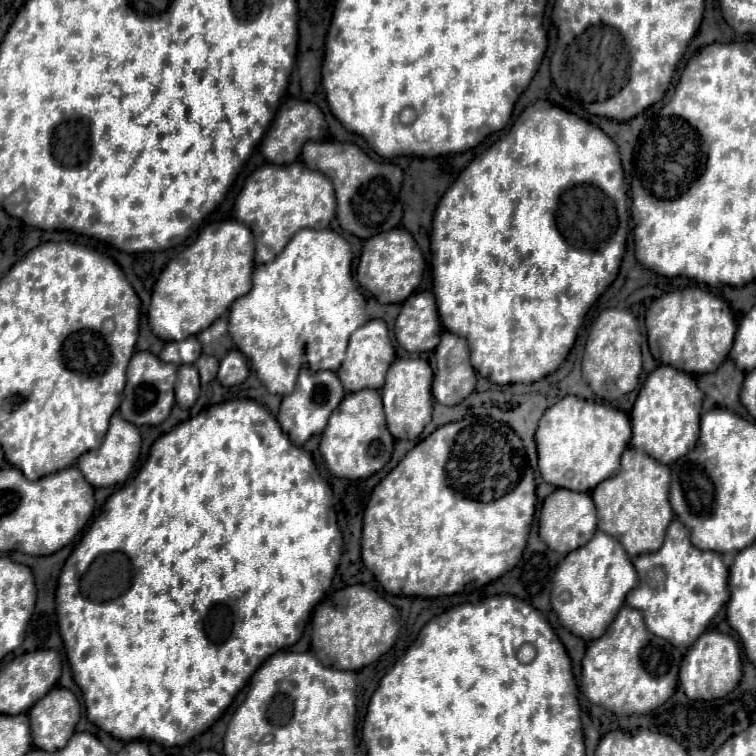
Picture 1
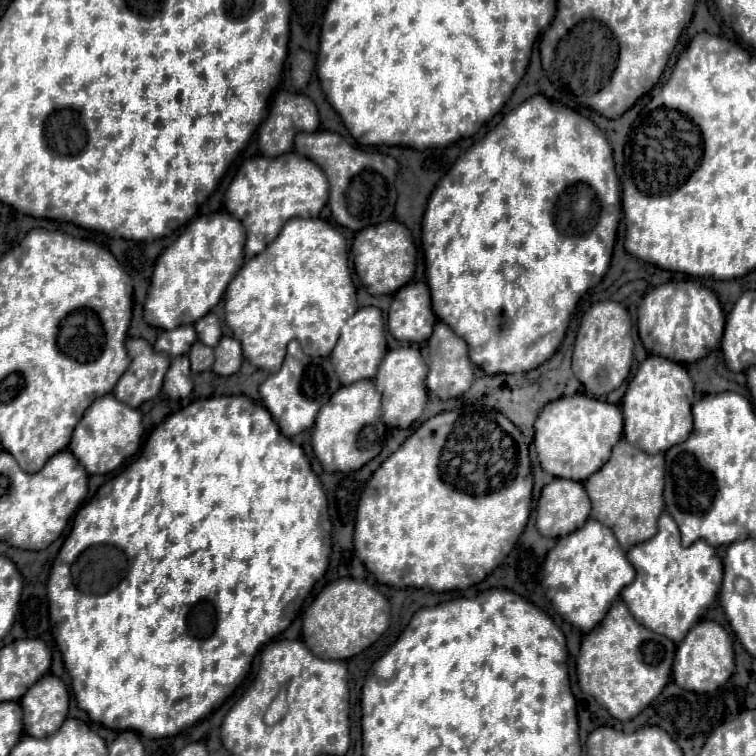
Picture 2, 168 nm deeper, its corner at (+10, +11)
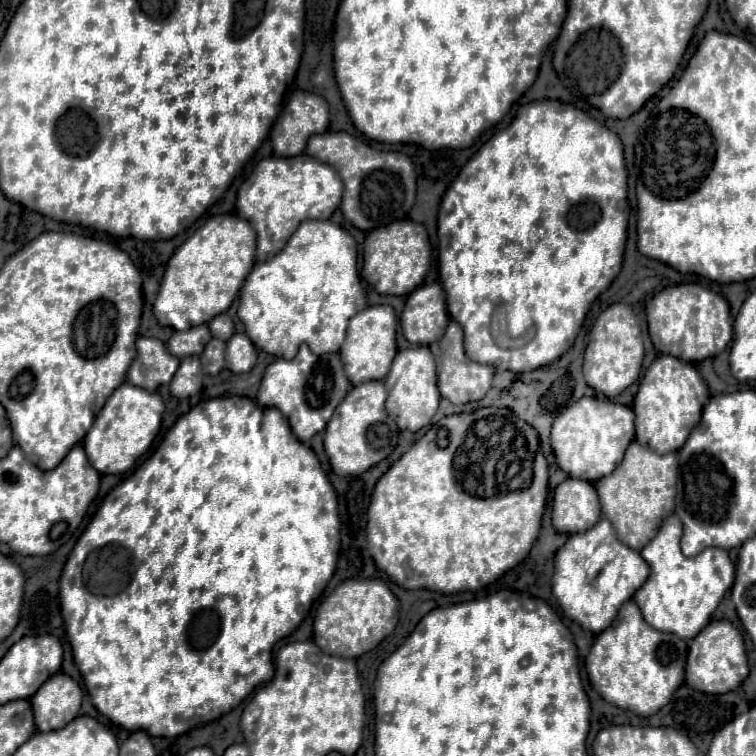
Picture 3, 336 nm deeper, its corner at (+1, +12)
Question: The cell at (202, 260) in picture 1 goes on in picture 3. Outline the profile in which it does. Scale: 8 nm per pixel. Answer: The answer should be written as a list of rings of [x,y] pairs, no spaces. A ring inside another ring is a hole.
[[[235,214],[209,218],[191,238],[187,238],[171,256],[153,314],[161,326],[185,330],[209,322],[213,316],[225,312],[237,296],[245,276],[253,268],[255,232],[251,224]]]

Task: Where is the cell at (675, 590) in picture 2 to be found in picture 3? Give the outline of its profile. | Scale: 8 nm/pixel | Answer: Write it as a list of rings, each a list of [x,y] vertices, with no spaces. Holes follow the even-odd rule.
[[[671,514],[659,528],[657,536],[641,550],[641,556],[651,566],[651,574],[635,592],[633,600],[641,608],[647,624],[661,628],[661,632],[673,632],[683,640],[691,640],[709,622],[719,600],[731,588],[735,580],[735,566],[725,548],[705,548],[697,556],[683,556],[679,548],[681,534],[683,526],[679,516]]]

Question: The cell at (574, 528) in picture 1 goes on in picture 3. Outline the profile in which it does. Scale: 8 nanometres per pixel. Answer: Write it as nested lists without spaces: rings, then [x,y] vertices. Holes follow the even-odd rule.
[[[567,478],[553,494],[551,522],[557,532],[577,534],[589,530],[601,518],[597,492],[591,482]]]

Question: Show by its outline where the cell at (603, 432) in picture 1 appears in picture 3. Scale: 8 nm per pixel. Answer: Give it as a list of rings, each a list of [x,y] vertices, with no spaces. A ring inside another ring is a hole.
[[[581,398],[573,406],[565,408],[553,422],[551,428],[551,448],[561,470],[571,478],[595,482],[603,476],[609,476],[619,462],[631,440],[635,438],[635,416],[629,406],[615,404],[609,400]]]

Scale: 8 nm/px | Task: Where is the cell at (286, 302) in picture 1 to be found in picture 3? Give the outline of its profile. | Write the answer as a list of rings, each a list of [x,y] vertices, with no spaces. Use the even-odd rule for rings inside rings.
[[[305,220],[279,254],[253,266],[239,292],[237,316],[245,324],[247,336],[259,350],[275,358],[293,360],[299,344],[307,344],[313,354],[339,352],[349,318],[361,312],[365,306],[367,300],[357,274],[357,248],[353,236],[331,220]]]

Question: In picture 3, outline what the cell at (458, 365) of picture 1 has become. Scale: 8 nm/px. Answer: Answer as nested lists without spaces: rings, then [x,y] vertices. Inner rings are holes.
[[[455,320],[449,322],[445,336],[441,338],[439,344],[441,344],[441,356],[439,356],[439,364],[437,364],[437,386],[439,386],[441,396],[453,404],[467,404],[467,402],[481,400],[487,394],[487,390],[491,388],[491,378],[493,378],[495,368],[467,358],[467,354],[463,350],[463,330]]]

